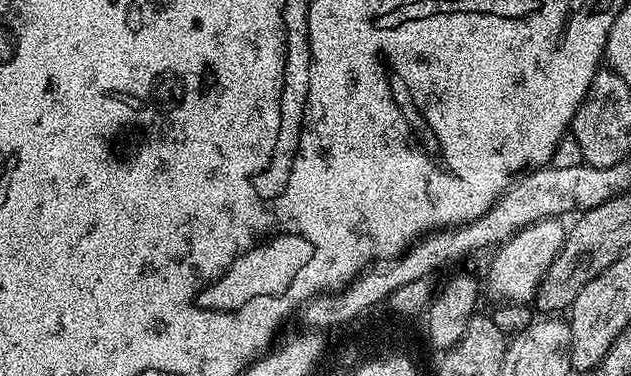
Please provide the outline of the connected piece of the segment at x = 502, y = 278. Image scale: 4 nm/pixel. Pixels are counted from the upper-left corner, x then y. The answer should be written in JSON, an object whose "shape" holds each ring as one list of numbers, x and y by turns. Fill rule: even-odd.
{"shape":[[558,218,537,220,532,224,521,228,514,236,511,236,505,244,501,245,493,253,490,260,490,269,484,276,484,284,490,287,490,292,502,302,530,302,534,299,540,282,552,266,556,254,562,249,568,231,567,225]]}

